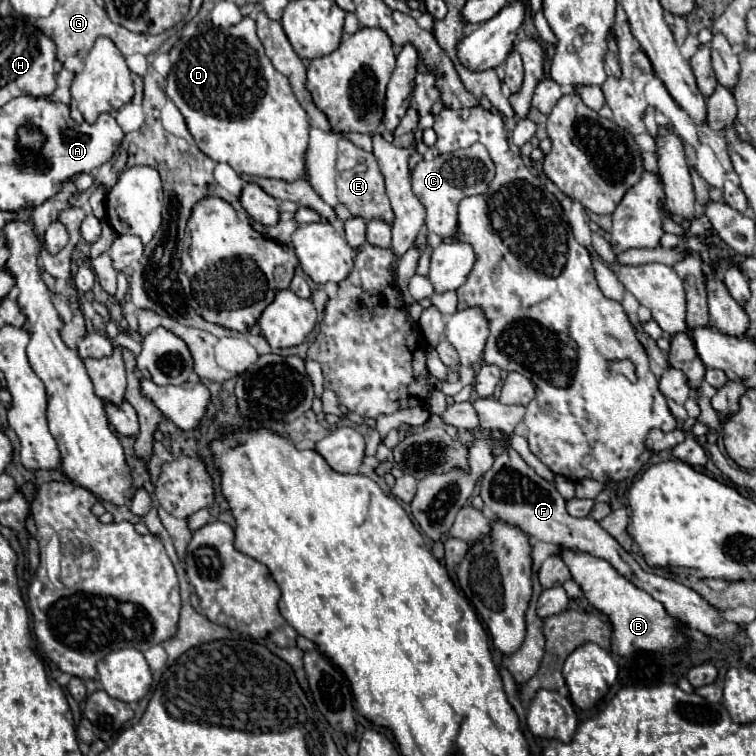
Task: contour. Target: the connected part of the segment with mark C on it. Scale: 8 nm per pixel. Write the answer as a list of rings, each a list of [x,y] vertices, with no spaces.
[[[474,143],[468,149],[458,149],[446,155],[438,155],[430,161],[420,161],[412,169],[412,193],[422,201],[426,209],[426,227],[432,235],[444,239],[452,237],[458,225],[458,203],[470,195],[482,195],[488,191],[494,179],[494,163],[484,145]]]

